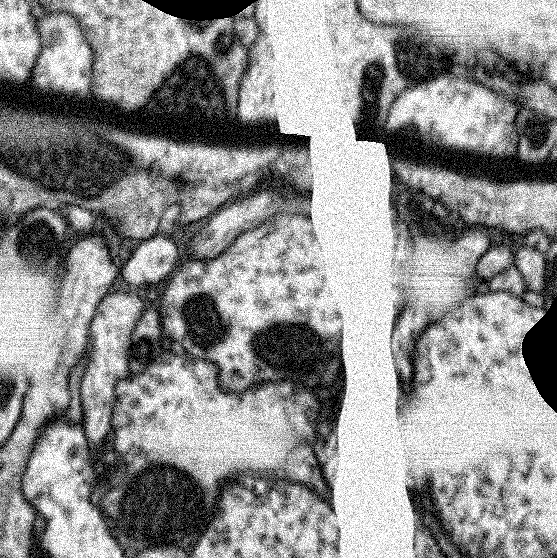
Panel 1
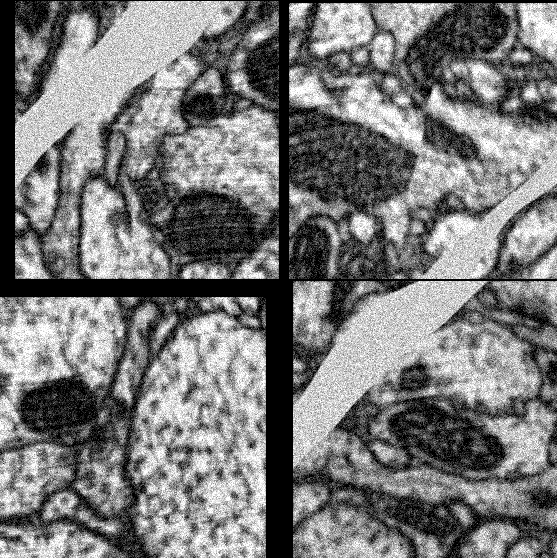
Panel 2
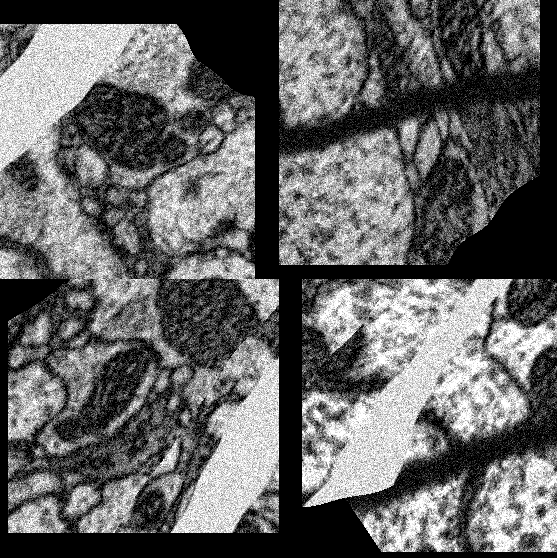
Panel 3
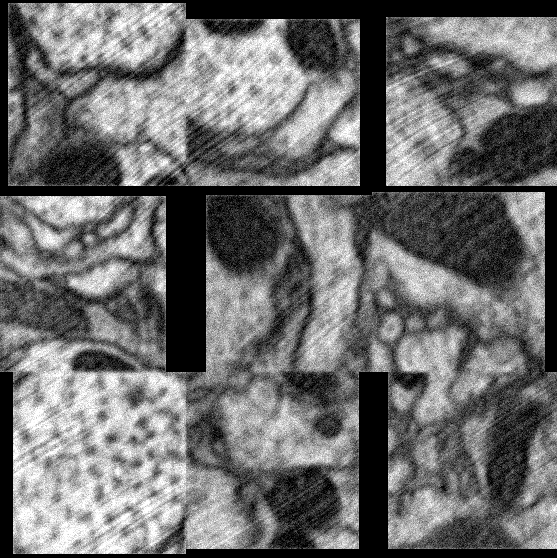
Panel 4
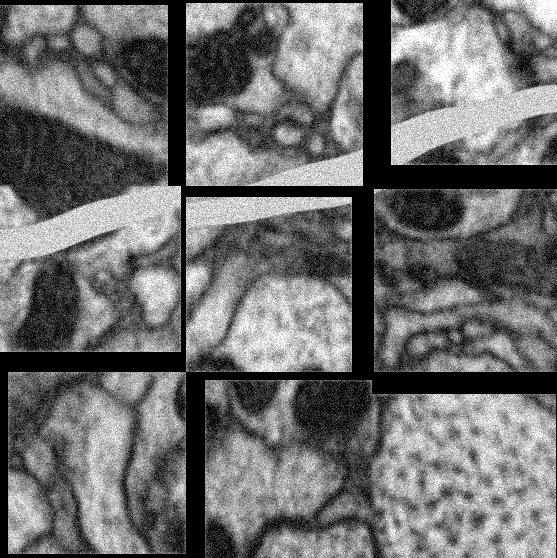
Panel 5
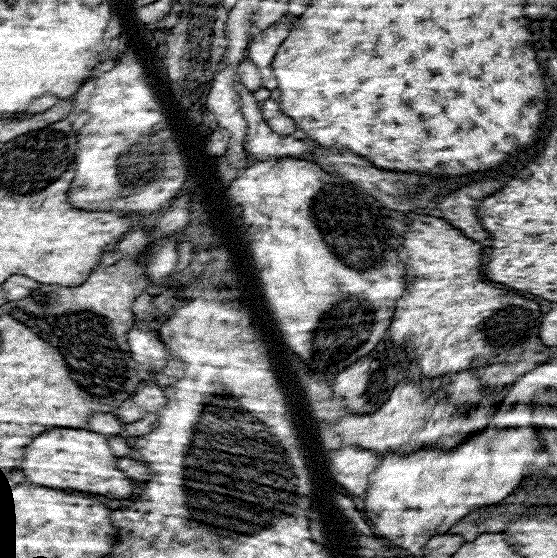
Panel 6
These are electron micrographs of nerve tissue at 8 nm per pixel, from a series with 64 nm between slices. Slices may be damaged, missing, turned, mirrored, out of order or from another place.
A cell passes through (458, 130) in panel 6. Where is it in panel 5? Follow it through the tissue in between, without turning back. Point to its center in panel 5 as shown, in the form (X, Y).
(497, 494)

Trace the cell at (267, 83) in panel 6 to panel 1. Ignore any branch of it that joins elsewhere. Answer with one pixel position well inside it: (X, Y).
(511, 280)

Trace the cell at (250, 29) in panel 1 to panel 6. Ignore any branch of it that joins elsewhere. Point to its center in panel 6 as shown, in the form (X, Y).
(19, 285)

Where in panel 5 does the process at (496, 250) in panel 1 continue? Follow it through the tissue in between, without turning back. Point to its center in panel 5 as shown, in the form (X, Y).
(474, 330)

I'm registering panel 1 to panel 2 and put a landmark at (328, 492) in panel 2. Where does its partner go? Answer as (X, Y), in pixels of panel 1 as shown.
(272, 208)

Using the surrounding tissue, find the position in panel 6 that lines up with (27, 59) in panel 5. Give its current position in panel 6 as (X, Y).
(141, 475)

